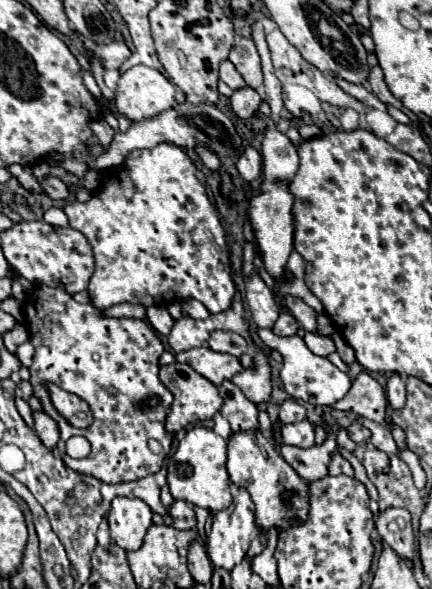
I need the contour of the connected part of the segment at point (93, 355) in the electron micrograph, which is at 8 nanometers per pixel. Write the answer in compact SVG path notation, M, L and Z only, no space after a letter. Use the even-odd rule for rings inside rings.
M36 284L26 292L24 298L24 314L28 322L30 342L34 346L34 362L30 366L30 384L34 388L34 396L42 402L44 412L56 420L60 430L60 442L58 450L64 460L64 464L80 474L88 474L98 478L104 484L120 484L120 482L134 482L150 474L158 474L162 468L162 462L166 458L166 450L172 448L172 434L166 430L164 422L170 414L172 406L172 392L164 388L164 384L158 380L160 370L160 356L164 352L162 340L158 338L156 330L146 320L138 318L112 318L104 316L102 308L96 308L94 304L78 304L68 292L62 288L48 288L44 284ZM44 382L54 382L66 392L72 392L88 402L92 410L92 424L84 430L72 428L52 406L50 396L44 388ZM148 396L160 396L158 408L152 410L138 410L138 402L144 402ZM70 436L84 436L92 444L92 452L88 458L74 460L64 452L64 444ZM150 440L158 440L162 444L162 452L152 452Z

